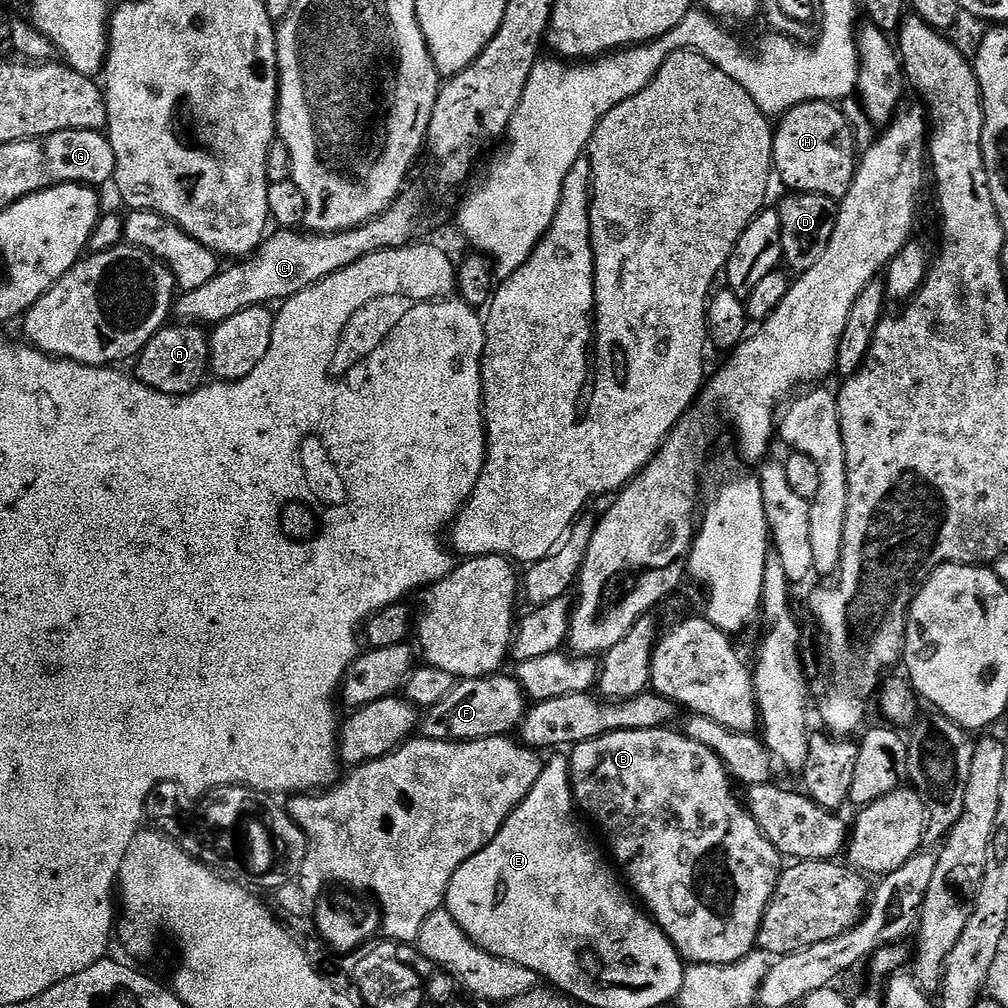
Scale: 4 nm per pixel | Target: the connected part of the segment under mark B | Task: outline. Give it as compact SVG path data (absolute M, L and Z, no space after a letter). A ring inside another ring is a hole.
M665 726L663 728L647 728L646 730L608 732L590 742L575 745L568 756L572 799L575 800L577 809L585 817L587 817L586 815L592 816L593 822L604 831L605 841L603 840L603 843L606 848L606 843L608 843L607 851L610 856L610 851L612 851L611 859L614 861L615 867L622 873L623 879L626 881L627 887L634 893L635 899L643 905L648 915L670 938L672 945L680 951L680 959L688 964L733 964L746 958L756 948L756 939L764 911L774 894L776 883L780 880L782 857L779 850L764 837L758 822L754 822L754 818L742 803L741 797L740 800L736 797L736 792L732 789L734 781L728 775L722 758L718 758L718 754L714 754L714 750L702 746L700 742L694 742L681 731L671 732L672 730L671 727Z

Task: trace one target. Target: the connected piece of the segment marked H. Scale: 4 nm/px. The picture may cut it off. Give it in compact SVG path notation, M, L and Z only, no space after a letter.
M810 98L801 104L793 104L789 112L779 117L772 133L772 167L778 180L788 187L789 193L822 194L839 202L850 190L852 179L856 177L857 163L856 133L848 125L848 120L837 105L835 108L828 100Z

